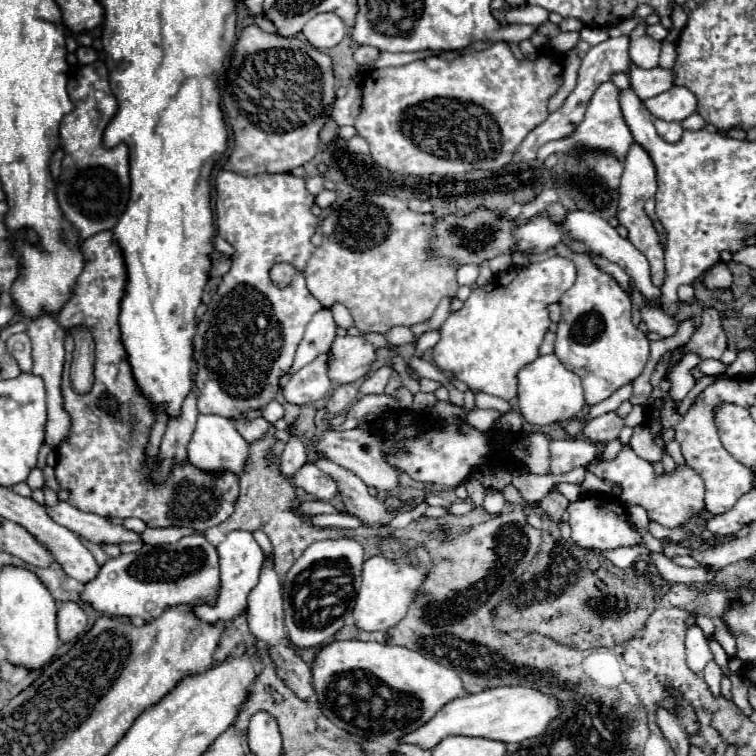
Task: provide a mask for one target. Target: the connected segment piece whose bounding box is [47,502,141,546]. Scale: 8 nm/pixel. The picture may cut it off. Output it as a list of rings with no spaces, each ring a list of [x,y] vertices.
[[[59,502],[53,508],[47,508],[49,516],[75,532],[77,536],[95,542],[95,544],[123,544],[123,542],[141,542],[141,534],[127,530],[123,526],[111,524],[107,518],[97,514],[87,514],[77,508],[73,508],[69,502]]]

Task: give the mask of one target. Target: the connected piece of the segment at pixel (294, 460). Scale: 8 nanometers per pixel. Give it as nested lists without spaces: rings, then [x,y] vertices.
[[[291,436],[289,442],[285,444],[285,450],[279,460],[281,460],[283,476],[287,476],[287,478],[295,476],[307,464],[307,450],[305,450],[303,442],[299,438]]]

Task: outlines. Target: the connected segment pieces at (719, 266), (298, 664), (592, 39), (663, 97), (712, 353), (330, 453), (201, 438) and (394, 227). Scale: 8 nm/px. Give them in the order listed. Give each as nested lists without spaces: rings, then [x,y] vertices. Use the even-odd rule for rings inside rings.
[[[717,262],[705,276],[705,286],[715,290],[715,288],[729,288],[731,282],[733,282],[733,276],[729,272],[729,268],[723,264],[723,262]]]
[[[265,560],[263,570],[261,570],[261,576],[259,576],[259,584],[249,594],[247,622],[249,622],[251,634],[257,640],[267,642],[267,646],[269,646],[269,658],[275,664],[277,676],[285,682],[285,686],[289,690],[293,690],[293,694],[297,698],[309,702],[311,700],[311,668],[299,656],[297,648],[287,638],[287,632],[285,632],[285,626],[283,626],[283,588],[281,588],[281,582],[279,582],[279,578],[277,578],[277,574],[273,570],[273,562],[271,560]]]
[[[589,26],[589,28],[583,28],[583,30],[581,30],[581,38],[593,46],[593,44],[605,42],[605,40],[609,38],[609,34],[607,34],[605,28],[599,28],[599,26],[593,26],[593,28],[591,28],[591,26]]]
[[[673,86],[669,92],[643,100],[645,108],[661,120],[667,122],[683,122],[697,108],[697,98],[683,86]]]
[[[707,308],[707,310],[703,310],[701,324],[691,334],[691,340],[685,346],[671,352],[667,372],[671,372],[677,366],[677,362],[681,360],[681,356],[685,352],[687,354],[693,352],[699,358],[721,358],[725,348],[727,348],[727,336],[725,336],[725,330],[721,324],[721,316],[715,308]]]
[[[353,428],[353,430],[321,430],[313,436],[313,450],[319,456],[325,456],[329,460],[333,460],[335,464],[351,470],[353,474],[357,474],[367,486],[373,486],[377,490],[393,490],[397,488],[397,470],[393,466],[387,464],[383,452],[381,452],[381,444],[373,438],[371,432],[361,430],[361,428]]]
[[[199,414],[197,428],[193,432],[193,438],[189,442],[189,462],[207,474],[221,476],[225,472],[231,472],[235,476],[245,472],[247,460],[249,460],[249,444],[243,440],[243,436],[237,432],[233,420],[225,420],[217,414]]]
[[[369,194],[361,198],[351,198],[343,206],[335,208],[323,222],[321,234],[323,244],[315,248],[307,268],[307,288],[323,304],[331,308],[333,304],[343,304],[349,308],[355,326],[361,332],[387,332],[391,326],[411,326],[417,322],[431,320],[435,308],[443,298],[455,298],[459,284],[455,278],[455,264],[445,258],[427,256],[427,246],[431,242],[431,226],[435,222],[433,214],[417,214],[409,210],[407,202],[387,196]]]

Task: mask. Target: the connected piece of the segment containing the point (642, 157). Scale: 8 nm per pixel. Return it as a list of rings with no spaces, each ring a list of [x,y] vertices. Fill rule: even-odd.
[[[633,144],[627,158],[625,158],[625,172],[621,176],[621,186],[619,186],[619,206],[617,206],[617,220],[627,228],[629,232],[629,240],[631,244],[645,254],[645,258],[649,260],[649,266],[651,266],[651,282],[655,286],[663,286],[665,282],[665,258],[663,258],[663,246],[661,246],[661,238],[659,238],[659,232],[653,224],[653,220],[647,216],[645,212],[645,202],[655,196],[657,192],[657,178],[655,178],[655,166],[649,158],[649,154],[639,146],[639,144]]]

